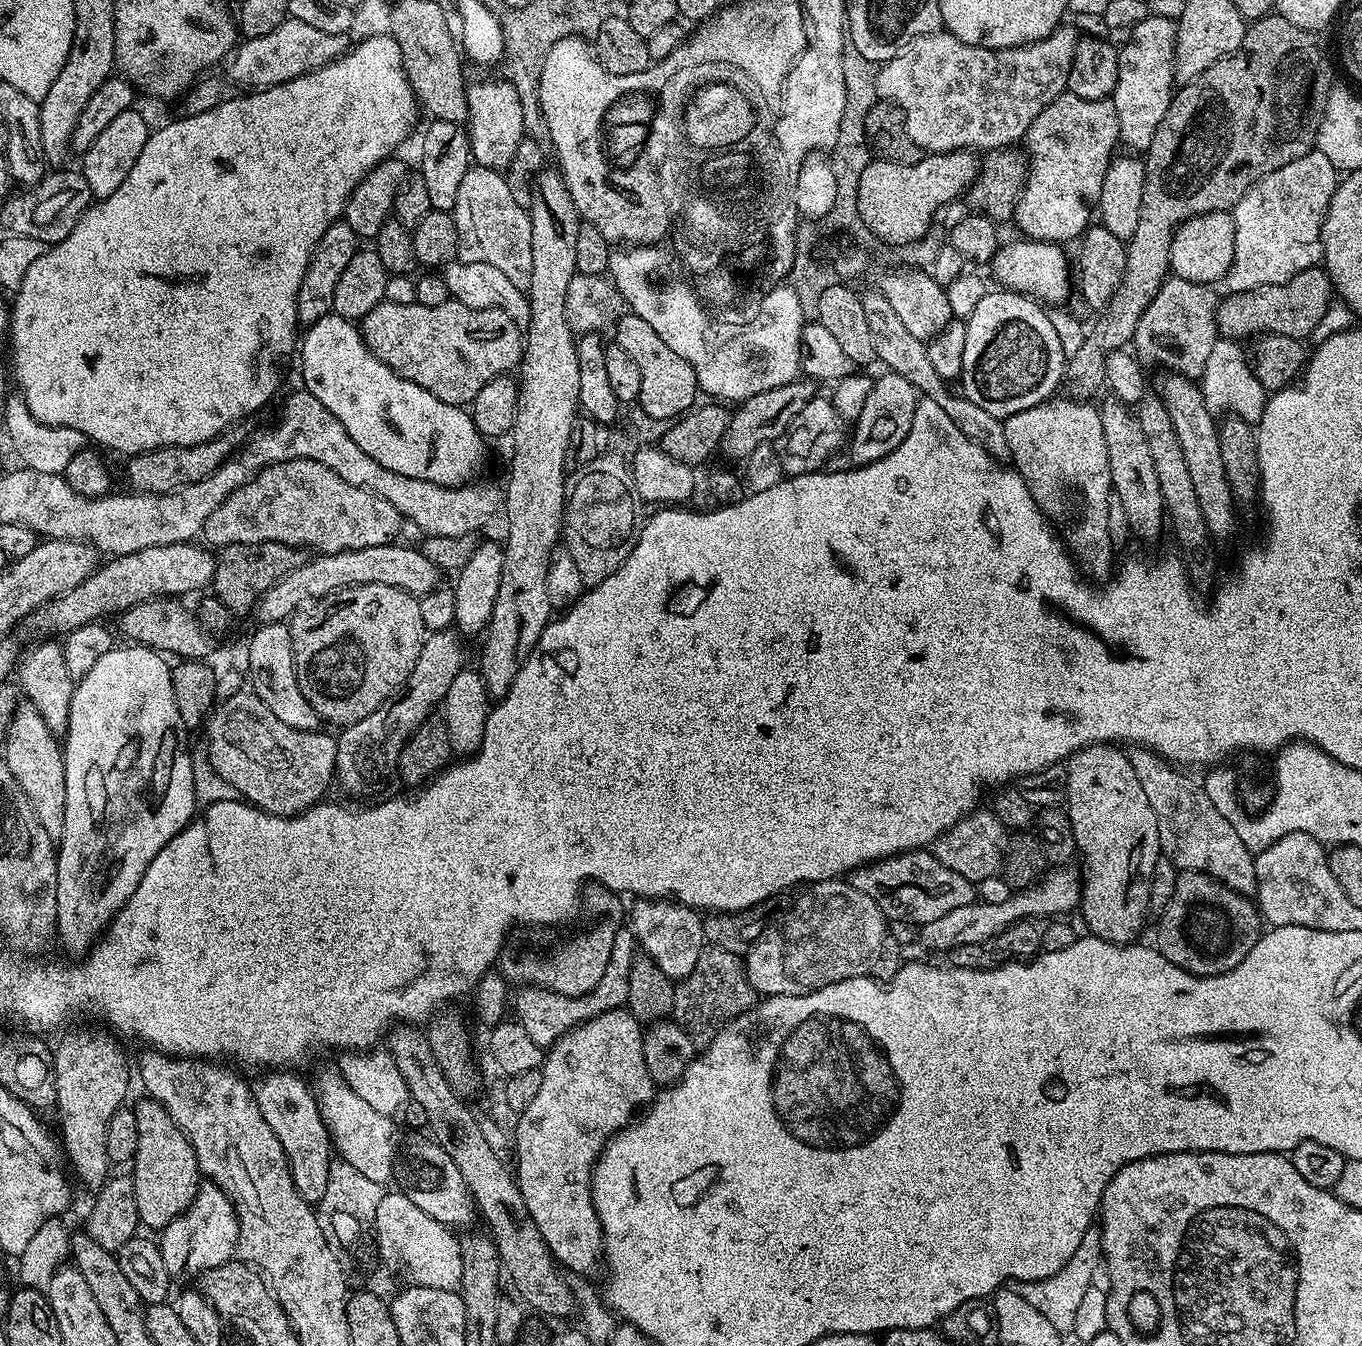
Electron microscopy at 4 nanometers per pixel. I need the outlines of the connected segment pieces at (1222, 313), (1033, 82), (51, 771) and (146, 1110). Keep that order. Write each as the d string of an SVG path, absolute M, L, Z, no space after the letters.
M1317 266L1307 268L1302 274L1294 274L1294 278L1284 284L1258 286L1254 290L1233 292L1225 297L1216 305L1216 331L1221 337L1244 342L1247 336L1259 338L1268 333L1288 335L1300 340L1311 337L1312 331L1334 300L1334 289L1327 271Z
M1061 26L1046 38L1017 48L970 46L946 30L911 40L894 58L879 65L876 94L901 108L906 130L925 153L1006 148L1023 141L1029 126L1068 87L1078 33Z
M21 702L16 708L8 736L2 741L2 754L8 760L10 772L18 778L18 786L22 786L34 814L38 814L38 822L46 826L53 838L59 837L66 818L64 749L57 733L46 726L42 714L38 714L33 704Z
M143 1099L134 1104L138 1122L138 1150L130 1161L134 1202L138 1202L140 1223L145 1229L163 1230L171 1220L188 1209L202 1182L202 1173L194 1146L185 1138L183 1130L172 1121L168 1111L157 1100Z

